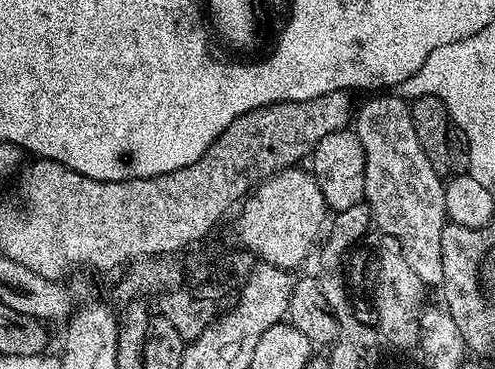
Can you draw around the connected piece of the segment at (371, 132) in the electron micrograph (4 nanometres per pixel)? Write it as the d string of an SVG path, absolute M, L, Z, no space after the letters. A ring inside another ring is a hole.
M399 94L373 96L376 97L366 101L361 108L359 105L354 112L354 131L358 142L362 142L362 150L366 158L363 203L367 207L371 223L375 227L377 224L383 235L392 236L398 241L410 270L418 274L421 285L443 285L440 265L440 229L445 181L441 173L436 172L434 166L430 166L430 158L426 158L426 150L422 150L422 142L418 142L409 101Z

